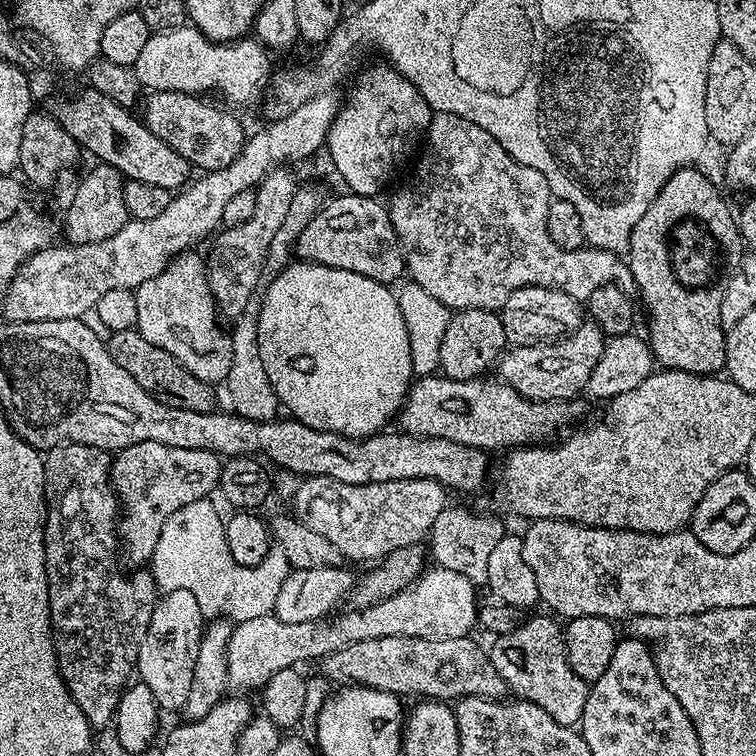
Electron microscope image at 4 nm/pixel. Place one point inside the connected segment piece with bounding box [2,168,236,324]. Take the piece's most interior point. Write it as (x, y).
(66, 285)

